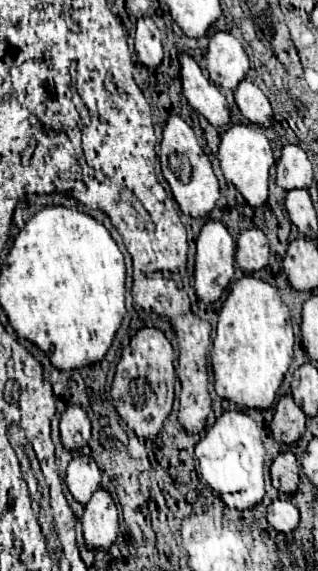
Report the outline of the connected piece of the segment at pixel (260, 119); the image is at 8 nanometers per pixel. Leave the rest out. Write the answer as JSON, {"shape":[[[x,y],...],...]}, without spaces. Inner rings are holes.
{"shape":[[[244,79],[240,85],[234,89],[234,99],[240,109],[240,113],[250,119],[250,123],[270,127],[272,125],[272,107],[266,95],[250,81]]]}

